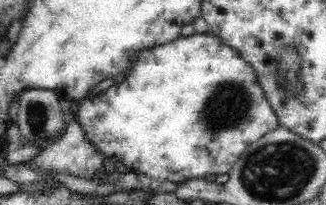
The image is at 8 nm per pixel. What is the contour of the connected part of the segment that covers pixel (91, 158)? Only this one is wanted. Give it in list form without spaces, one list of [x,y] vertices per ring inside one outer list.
[[[66,115],[66,119],[68,125],[65,133],[29,161],[46,172],[58,170],[88,180],[90,174],[102,170],[107,159],[86,138],[84,129],[76,119],[72,119],[70,115]]]

